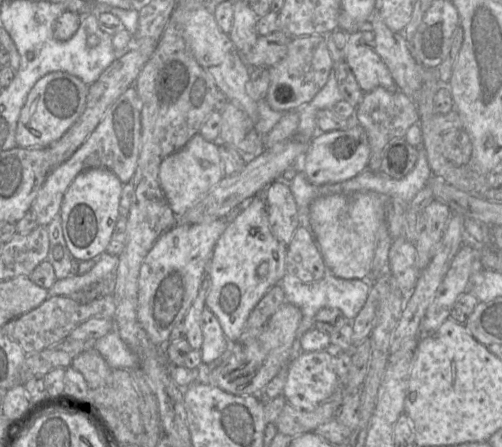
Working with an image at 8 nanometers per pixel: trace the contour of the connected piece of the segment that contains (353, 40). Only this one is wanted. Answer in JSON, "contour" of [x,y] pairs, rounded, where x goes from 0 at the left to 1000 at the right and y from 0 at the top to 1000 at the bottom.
{"contour":[[[713,67],[693,76],[687,136],[725,208],[751,195],[793,201],[773,150],[749,116],[743,69]]]}

